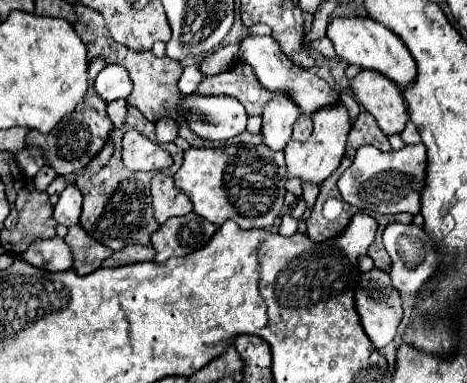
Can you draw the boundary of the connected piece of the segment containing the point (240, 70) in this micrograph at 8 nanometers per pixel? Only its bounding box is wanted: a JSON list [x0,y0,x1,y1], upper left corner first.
[197,63,271,115]

